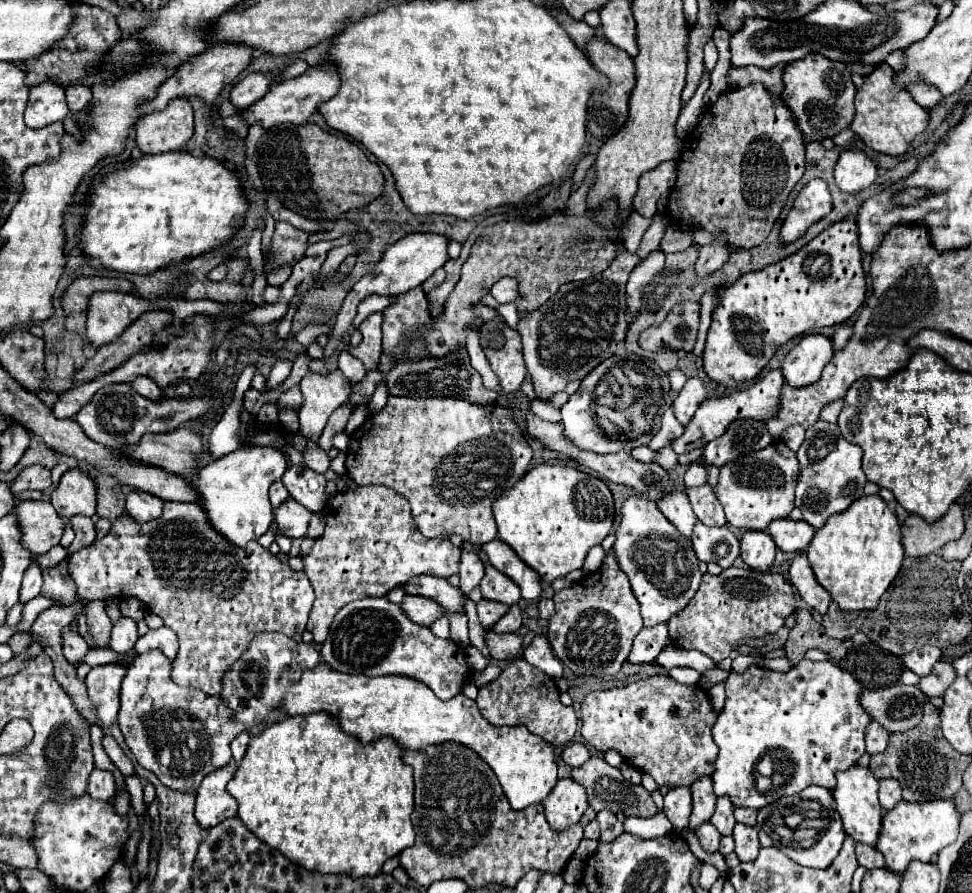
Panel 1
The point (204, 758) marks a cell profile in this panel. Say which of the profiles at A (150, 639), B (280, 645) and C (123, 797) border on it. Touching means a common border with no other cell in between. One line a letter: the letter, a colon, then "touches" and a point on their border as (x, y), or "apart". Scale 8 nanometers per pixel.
A: touches (158, 650)
B: touches (233, 711)
C: apart

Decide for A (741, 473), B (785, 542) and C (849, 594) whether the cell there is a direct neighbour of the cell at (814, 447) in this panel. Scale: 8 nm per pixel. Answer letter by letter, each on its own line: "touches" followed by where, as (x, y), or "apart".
A: touches (796, 485)
B: touches (808, 523)
C: touches (838, 513)

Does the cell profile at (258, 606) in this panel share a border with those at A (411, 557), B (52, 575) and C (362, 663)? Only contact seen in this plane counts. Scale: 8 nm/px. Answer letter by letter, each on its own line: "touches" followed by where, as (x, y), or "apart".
A: touches (314, 596)
B: touches (72, 579)
C: apart

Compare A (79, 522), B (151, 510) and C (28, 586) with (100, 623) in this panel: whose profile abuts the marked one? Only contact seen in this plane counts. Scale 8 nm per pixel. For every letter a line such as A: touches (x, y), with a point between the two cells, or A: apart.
A: apart
B: apart
C: apart

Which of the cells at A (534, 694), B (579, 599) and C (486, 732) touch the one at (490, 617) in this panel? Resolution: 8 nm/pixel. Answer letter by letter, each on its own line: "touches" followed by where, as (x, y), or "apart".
A: apart
B: apart
C: apart

